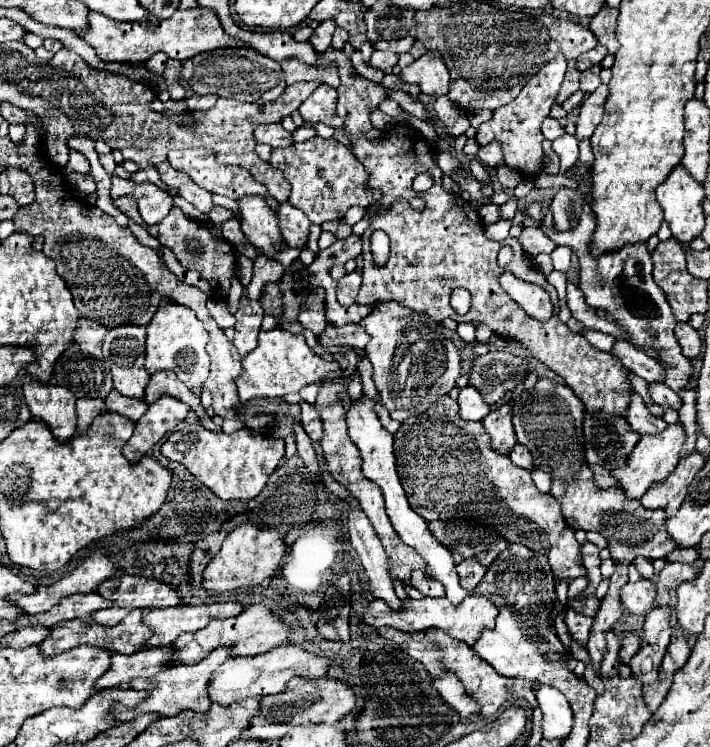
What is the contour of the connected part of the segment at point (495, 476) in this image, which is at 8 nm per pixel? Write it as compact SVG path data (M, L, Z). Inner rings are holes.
M448 394L434 402L434 406L426 410L426 414L420 414L418 418L408 418L400 424L398 432L394 434L394 454L398 476L406 490L408 502L426 522L452 520L460 516L470 518L472 514L472 520L494 528L502 538L506 538L506 542L518 542L528 546L530 550L546 554L556 578L562 576L572 580L586 572L582 566L580 544L574 538L574 530L566 526L562 518L560 502L550 494L538 492L538 488L530 480L528 470L514 466L506 454L498 454L490 446L490 436L486 434L482 422L466 422L464 418L460 418L458 402Z

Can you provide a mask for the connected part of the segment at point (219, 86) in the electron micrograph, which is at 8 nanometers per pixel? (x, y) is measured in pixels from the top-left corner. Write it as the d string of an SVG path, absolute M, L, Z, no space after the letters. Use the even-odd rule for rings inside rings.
M222 48L210 50L206 54L196 54L184 62L182 78L188 80L196 94L216 94L222 98L234 98L240 102L256 102L256 100L274 100L284 88L284 72L280 64L274 60L266 60L252 48Z

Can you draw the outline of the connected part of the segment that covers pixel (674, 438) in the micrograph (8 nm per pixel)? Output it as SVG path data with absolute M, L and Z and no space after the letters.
M682 422L668 424L666 430L662 430L662 434L644 434L636 444L634 452L630 454L628 464L624 468L612 470L612 476L620 482L620 488L626 492L628 498L640 498L650 488L652 482L660 482L674 470L674 466L680 460L680 450L684 444L686 444L686 428L682 428Z

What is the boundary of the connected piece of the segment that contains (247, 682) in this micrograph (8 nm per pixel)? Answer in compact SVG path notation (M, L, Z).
M284 644L274 650L268 650L266 654L258 654L254 658L228 658L210 678L210 698L218 704L232 704L242 702L252 696L266 696L266 694L278 694L286 690L286 682L294 676L304 678L322 678L330 668L328 658L322 658L318 654L312 654L296 644Z

